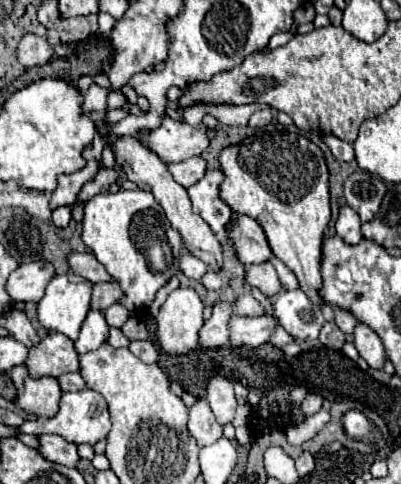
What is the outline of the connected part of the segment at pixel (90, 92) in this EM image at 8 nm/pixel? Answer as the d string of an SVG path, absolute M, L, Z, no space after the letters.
M93 83L86 91L84 104L82 104L82 110L84 110L84 112L92 112L92 110L106 110L107 96L109 93L109 90Z

